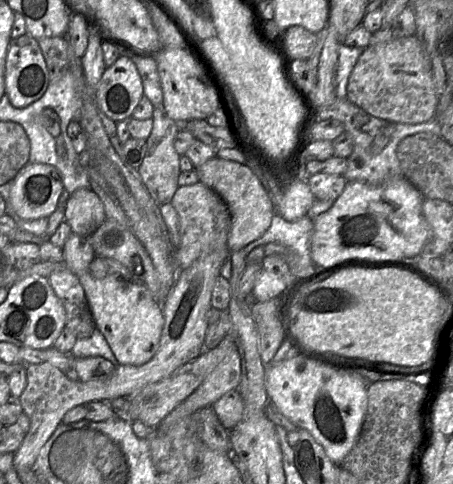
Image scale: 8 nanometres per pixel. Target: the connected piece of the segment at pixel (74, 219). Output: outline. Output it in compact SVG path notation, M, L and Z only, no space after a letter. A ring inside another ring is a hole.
M80 188L69 196L65 221L73 233L90 237L105 220L104 205L92 189Z

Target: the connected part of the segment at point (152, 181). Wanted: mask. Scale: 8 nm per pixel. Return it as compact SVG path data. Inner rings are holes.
M163 104L154 107L152 120L152 132L146 139L146 153L137 170L150 196L157 205L163 205L171 202L179 187L178 177L181 172L179 167L180 155L174 148L174 140L180 130L180 124L168 116Z

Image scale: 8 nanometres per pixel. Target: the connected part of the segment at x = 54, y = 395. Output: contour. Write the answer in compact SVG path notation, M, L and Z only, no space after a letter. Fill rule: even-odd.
M219 236L202 250L201 255L189 267L180 270L173 287L162 305L164 324L156 353L145 364L118 365L105 379L72 381L57 367L44 362L26 366L27 385L19 397L23 412L30 420L30 427L21 446L15 452L13 466L32 468L40 450L62 423L64 415L72 408L93 401L108 401L118 397L130 397L143 387L158 382L188 362L196 359L204 350L204 337L208 327L208 313L215 280L230 256L228 236Z

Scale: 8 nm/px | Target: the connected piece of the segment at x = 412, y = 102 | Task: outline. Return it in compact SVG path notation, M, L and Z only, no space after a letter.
M416 35L368 44L350 74L347 98L370 115L391 122L419 124L435 117L432 64Z

